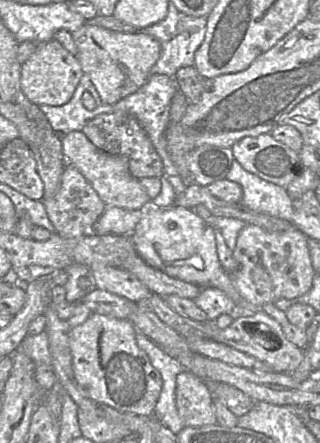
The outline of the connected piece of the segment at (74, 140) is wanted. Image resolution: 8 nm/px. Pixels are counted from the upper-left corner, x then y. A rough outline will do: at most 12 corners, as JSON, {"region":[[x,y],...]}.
{"region":[[83,131],[61,137],[72,164],[107,207],[146,210],[151,199],[125,156]]}

